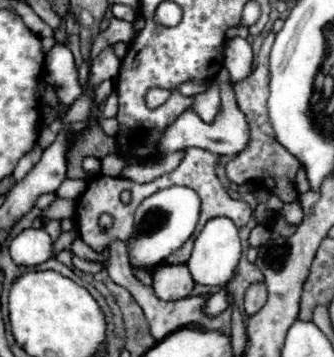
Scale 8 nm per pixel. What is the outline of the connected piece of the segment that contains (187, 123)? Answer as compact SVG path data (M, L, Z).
M225 67L217 73L217 79L221 81L221 111L217 113L217 119L207 125L201 121L201 117L197 117L195 111L185 111L183 115L179 115L179 119L169 127L169 131L165 133L165 139L161 139L161 157L165 157L167 153L173 151L181 151L181 149L189 149L189 147L203 147L211 153L217 155L237 155L243 149L247 149L249 145L249 123L245 119L245 115L241 115L241 109L237 107L235 101L235 93L231 89L231 81L229 81L229 73L225 71Z

